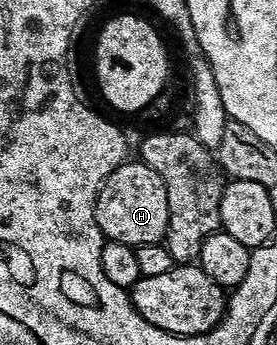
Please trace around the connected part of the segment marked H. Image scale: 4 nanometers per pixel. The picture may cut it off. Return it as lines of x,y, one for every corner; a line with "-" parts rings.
144,161
121,162
100,188
94,215
103,239
132,247
162,242
168,228
168,192
164,180

